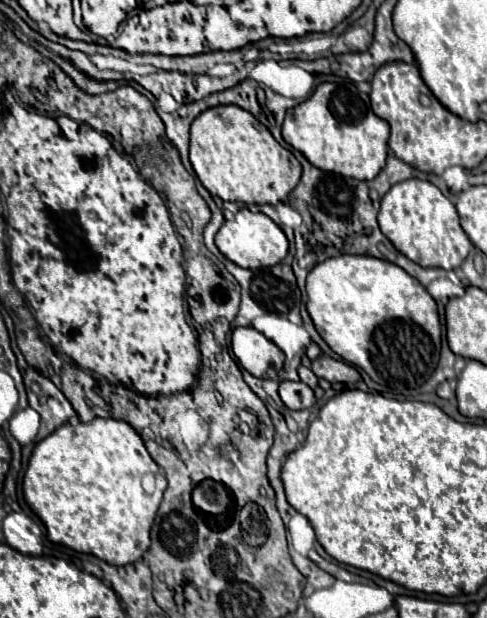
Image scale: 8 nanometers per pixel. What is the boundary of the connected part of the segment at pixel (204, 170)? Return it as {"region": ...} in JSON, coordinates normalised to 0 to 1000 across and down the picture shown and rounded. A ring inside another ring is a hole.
{"region":[[[478,168],[425,175],[396,194],[388,246],[413,298],[437,317],[470,327],[565,333],[593,317],[618,288],[614,259],[581,239],[520,184]]]}

